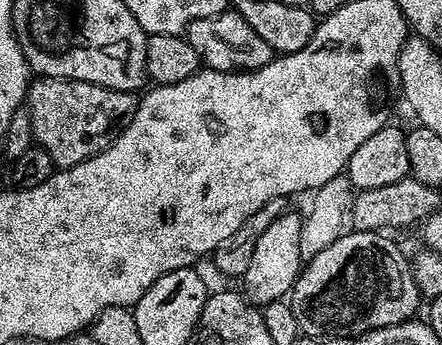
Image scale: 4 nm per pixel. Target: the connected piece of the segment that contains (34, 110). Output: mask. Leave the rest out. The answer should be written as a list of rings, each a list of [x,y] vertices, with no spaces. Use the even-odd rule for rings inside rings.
[[[40,76],[33,79],[28,86],[26,97],[26,111],[32,119],[32,139],[39,147],[50,154],[53,165],[57,169],[78,166],[78,162],[86,162],[86,158],[97,156],[102,150],[106,150],[130,126],[134,114],[140,105],[140,96],[135,92],[123,92],[113,88],[103,88],[90,82],[78,82],[77,80],[63,80],[53,76]]]

